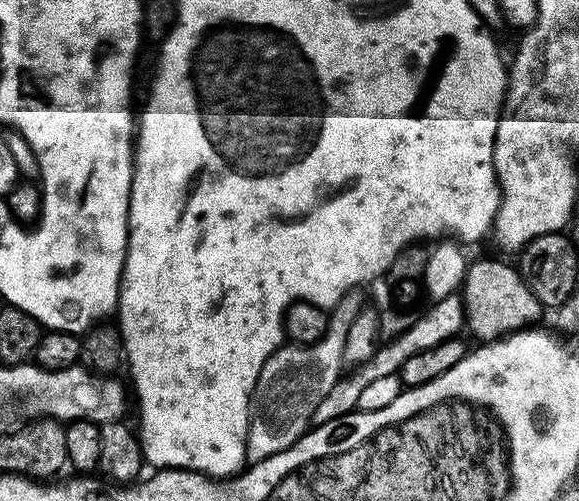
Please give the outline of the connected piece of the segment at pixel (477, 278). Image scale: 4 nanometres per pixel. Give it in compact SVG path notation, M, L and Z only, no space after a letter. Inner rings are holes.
M481 258L478 262L470 261L465 272L463 283L463 301L465 304L465 320L467 330L470 330L478 339L478 343L495 342L507 334L516 334L530 324L537 324L543 313L542 304L532 295L531 288L525 283L516 265L508 266L497 258Z

